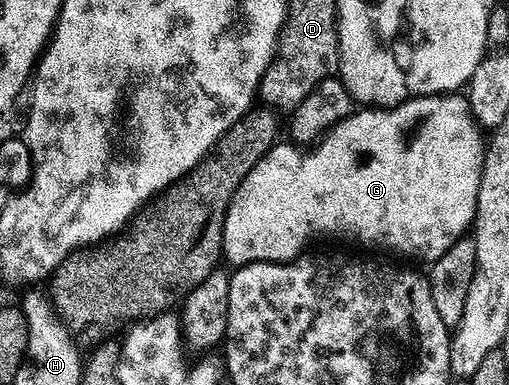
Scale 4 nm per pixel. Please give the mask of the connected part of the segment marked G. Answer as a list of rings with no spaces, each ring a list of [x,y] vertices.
[[[460,92],[438,93],[435,97],[413,97],[410,101],[396,107],[361,107],[351,112],[345,120],[333,126],[313,148],[306,151],[296,144],[281,145],[274,144],[268,149],[247,171],[243,183],[239,183],[239,191],[235,191],[233,201],[225,216],[223,227],[223,250],[224,260],[230,261],[230,266],[250,265],[253,261],[292,261],[302,256],[305,244],[312,237],[320,233],[342,233],[345,237],[354,237],[365,245],[378,245],[381,249],[390,249],[393,253],[402,253],[405,257],[422,257],[426,263],[437,261],[444,255],[456,241],[470,232],[477,216],[477,196],[481,183],[481,172],[485,167],[485,151],[487,148],[486,138],[481,138],[482,126],[476,117],[473,116],[473,108],[469,105],[468,96]]]

